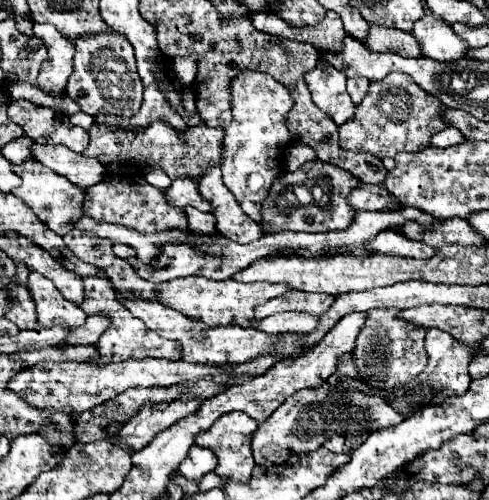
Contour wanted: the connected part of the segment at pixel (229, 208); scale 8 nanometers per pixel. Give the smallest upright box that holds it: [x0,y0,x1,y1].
[195,167,261,243]

